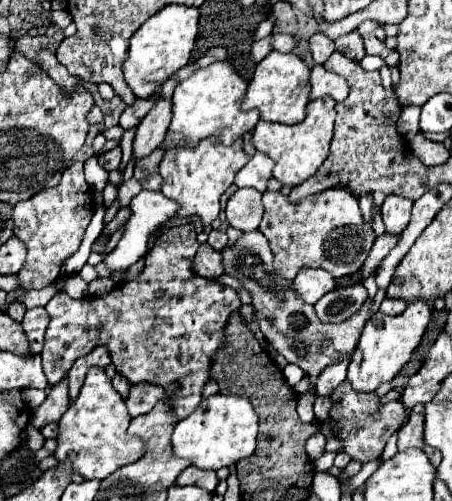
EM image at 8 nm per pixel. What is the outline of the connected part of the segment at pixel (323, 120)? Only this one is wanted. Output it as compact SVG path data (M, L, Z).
M332 97L324 99L314 99L308 105L308 115L302 123L298 125L282 125L282 123L270 123L270 121L258 121L254 135L252 135L252 145L256 151L266 153L270 159L274 159L274 177L282 181L284 185L300 185L308 177L312 177L318 167L324 163L328 157L332 133L334 133L334 119L336 119L336 101Z

